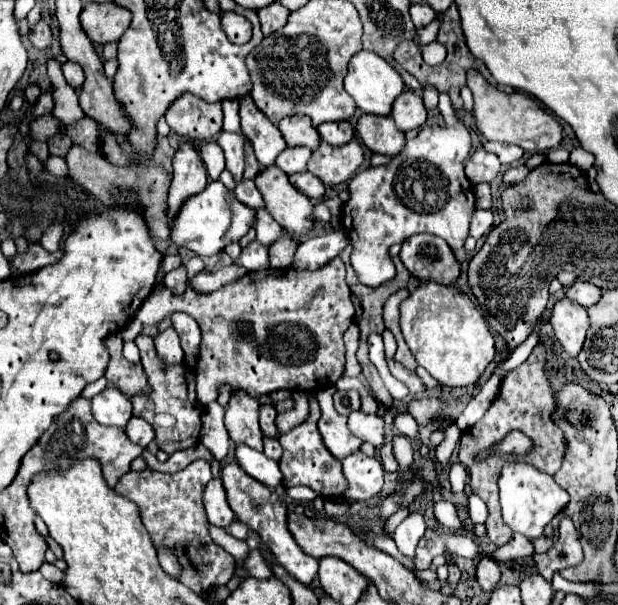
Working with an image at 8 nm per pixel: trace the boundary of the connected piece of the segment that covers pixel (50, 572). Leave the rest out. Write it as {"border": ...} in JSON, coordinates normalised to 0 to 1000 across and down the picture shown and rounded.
{"border":[[[79,931],[68,932],[63,944],[68,947],[73,957],[91,965],[97,965],[104,955],[104,945]]]}

